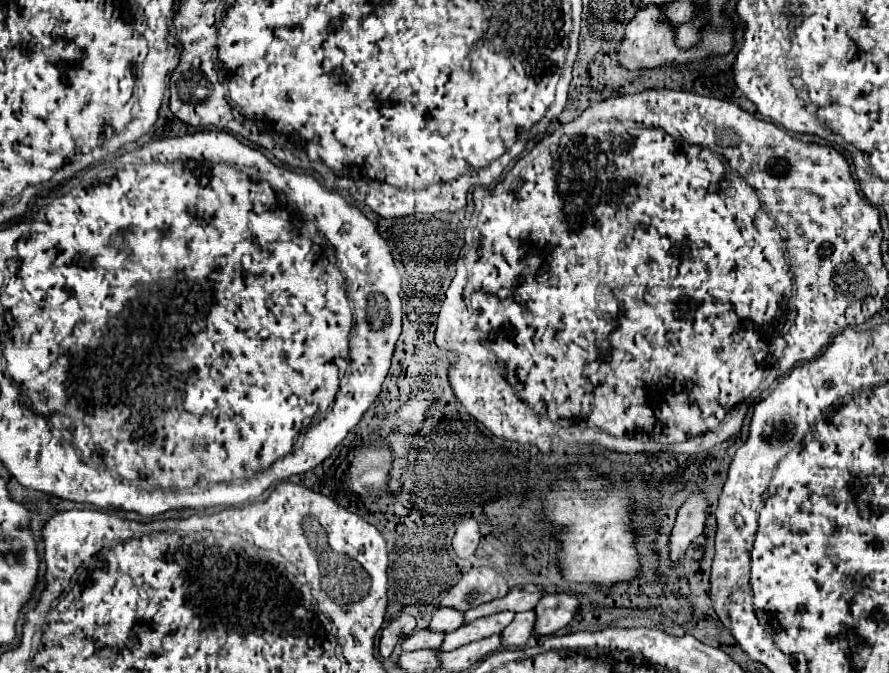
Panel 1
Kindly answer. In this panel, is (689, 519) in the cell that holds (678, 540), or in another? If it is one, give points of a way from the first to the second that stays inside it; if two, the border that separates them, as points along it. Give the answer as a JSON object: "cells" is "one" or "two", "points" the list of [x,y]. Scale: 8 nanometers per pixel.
{"cells":"one","points":[[683,530]]}

